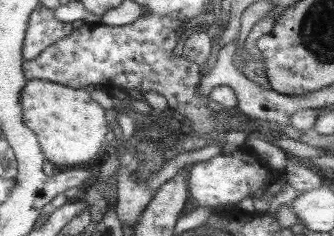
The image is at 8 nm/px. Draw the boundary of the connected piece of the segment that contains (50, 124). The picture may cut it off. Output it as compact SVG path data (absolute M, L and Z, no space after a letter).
M27 79L21 94L21 108L24 110L24 124L36 133L45 159L54 167L83 166L83 162L97 154L107 132L103 114L106 110L93 102L85 89L73 90L48 80Z

